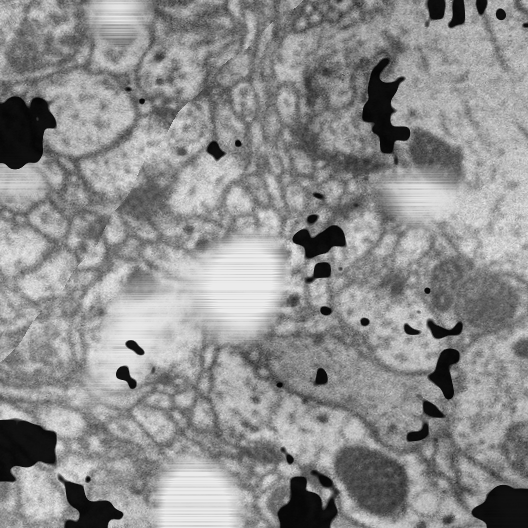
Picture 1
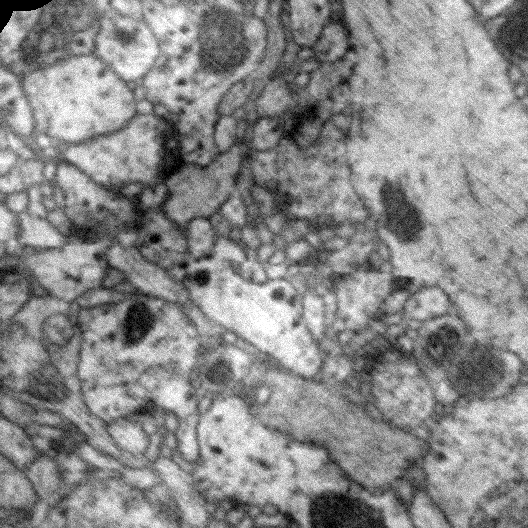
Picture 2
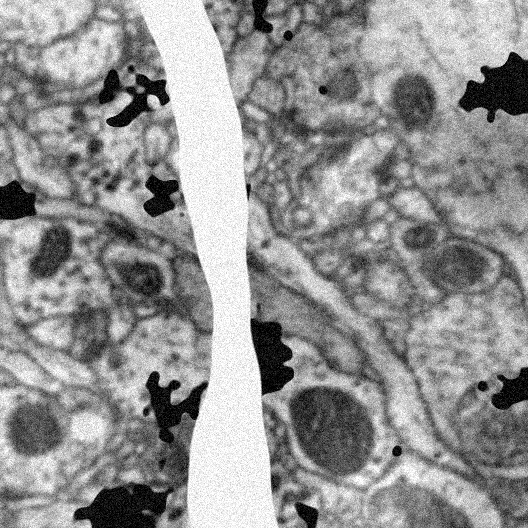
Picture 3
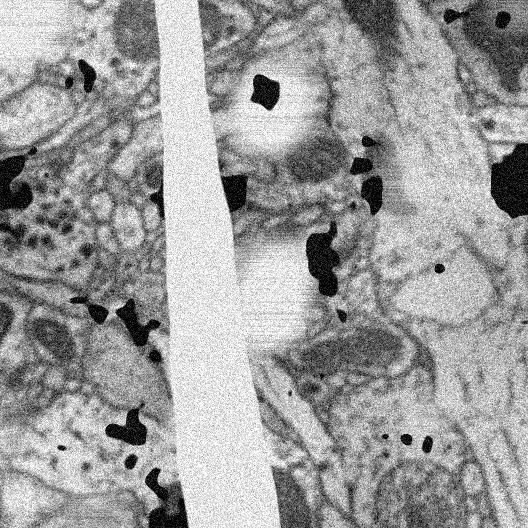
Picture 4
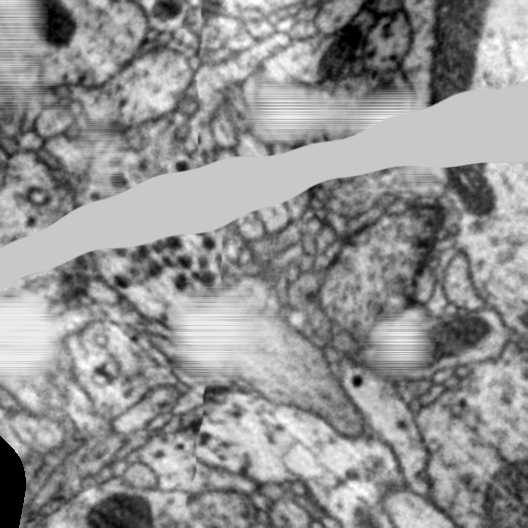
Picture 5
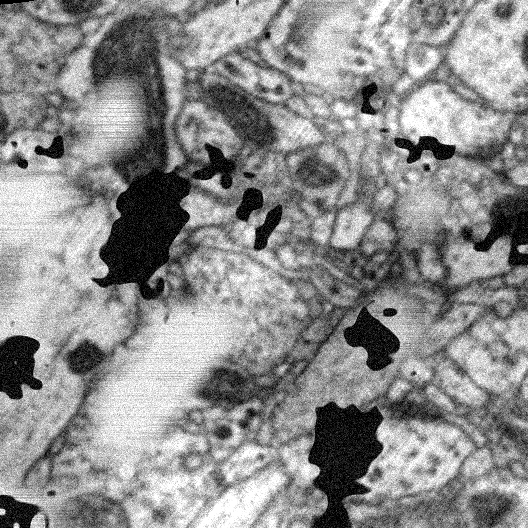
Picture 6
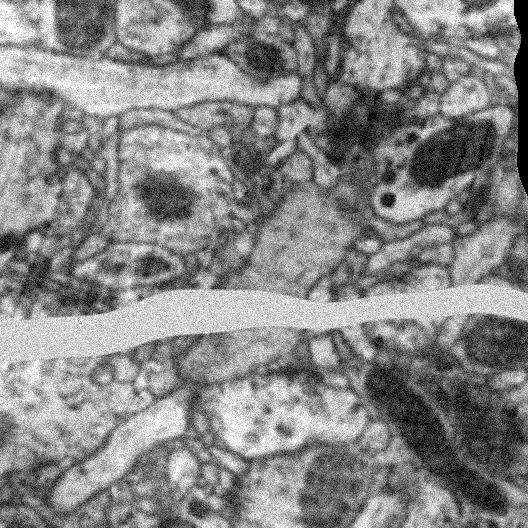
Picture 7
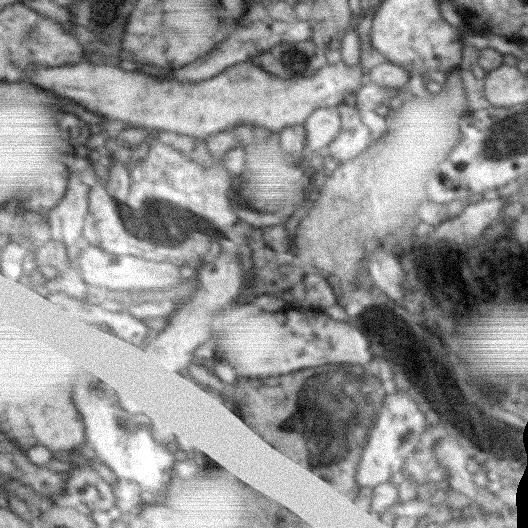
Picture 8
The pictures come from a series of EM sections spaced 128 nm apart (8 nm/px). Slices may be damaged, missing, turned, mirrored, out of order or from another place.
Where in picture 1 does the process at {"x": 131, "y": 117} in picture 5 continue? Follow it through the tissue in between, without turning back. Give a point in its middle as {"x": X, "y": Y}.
{"x": 180, "y": 124}

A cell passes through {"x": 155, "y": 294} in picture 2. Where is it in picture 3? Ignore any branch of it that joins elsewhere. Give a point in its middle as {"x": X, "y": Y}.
{"x": 36, "y": 168}

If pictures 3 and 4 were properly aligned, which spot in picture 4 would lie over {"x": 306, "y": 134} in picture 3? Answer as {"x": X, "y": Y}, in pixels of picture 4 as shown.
{"x": 269, "y": 210}

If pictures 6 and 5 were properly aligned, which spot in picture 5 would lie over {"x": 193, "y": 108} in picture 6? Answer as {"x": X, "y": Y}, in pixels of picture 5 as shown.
{"x": 404, "y": 18}

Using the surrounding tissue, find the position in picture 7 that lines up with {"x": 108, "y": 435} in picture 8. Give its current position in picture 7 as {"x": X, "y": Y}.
{"x": 129, "y": 456}

